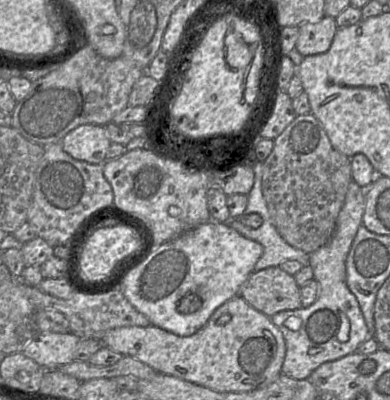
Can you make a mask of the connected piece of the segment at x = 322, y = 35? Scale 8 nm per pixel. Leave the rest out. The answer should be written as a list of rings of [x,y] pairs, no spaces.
[[[324,16],[319,22],[304,23],[298,29],[299,37],[295,48],[305,57],[327,52],[338,26],[334,17]]]

